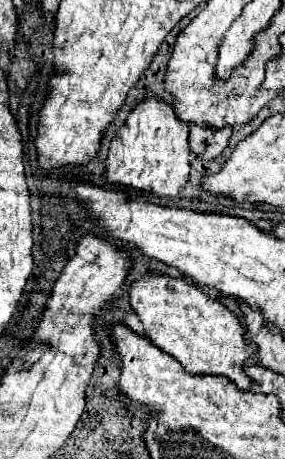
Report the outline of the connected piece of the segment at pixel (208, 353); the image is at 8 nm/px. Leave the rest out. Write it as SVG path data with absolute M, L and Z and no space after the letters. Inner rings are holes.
M146 275L132 283L130 305L152 343L172 355L188 373L222 375L228 381L234 381L242 391L252 389L254 381L244 373L244 365L248 359L256 357L258 349L246 341L246 329L220 301L210 299L182 277L174 279L168 275Z

